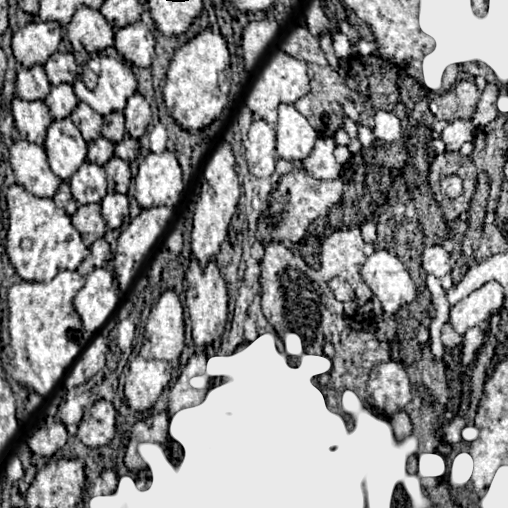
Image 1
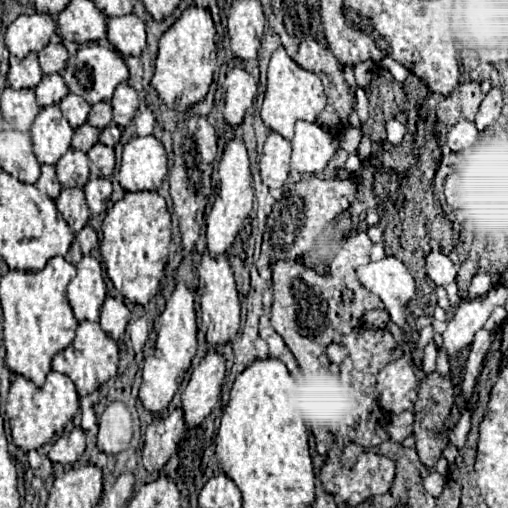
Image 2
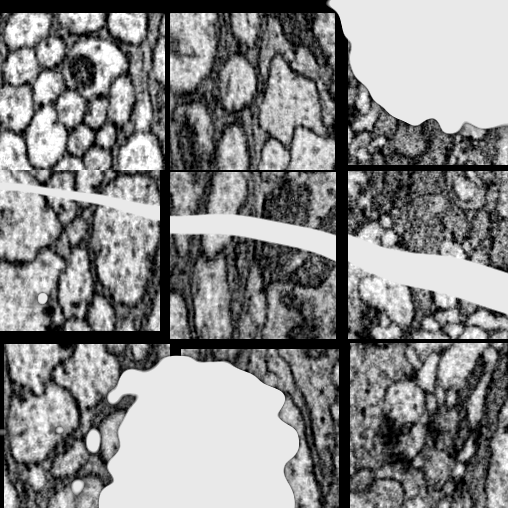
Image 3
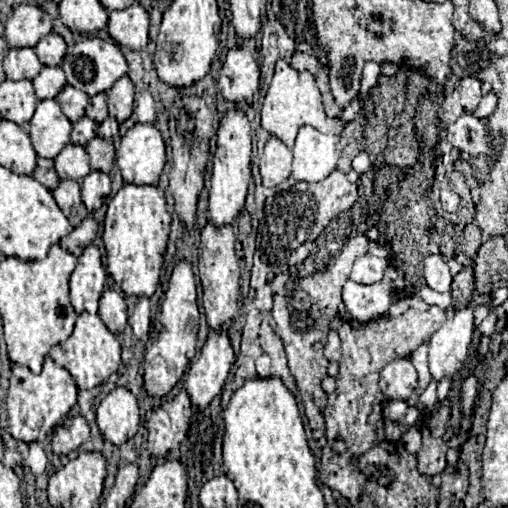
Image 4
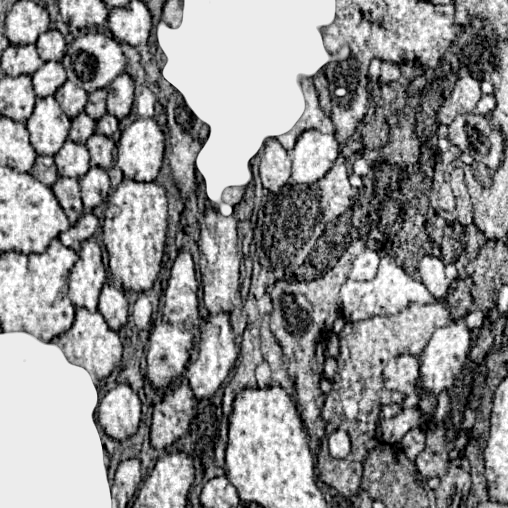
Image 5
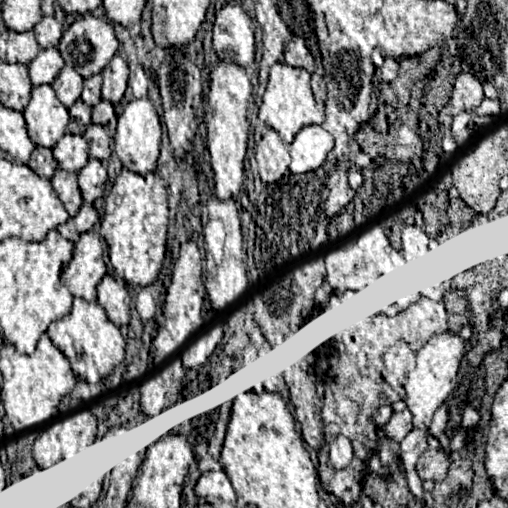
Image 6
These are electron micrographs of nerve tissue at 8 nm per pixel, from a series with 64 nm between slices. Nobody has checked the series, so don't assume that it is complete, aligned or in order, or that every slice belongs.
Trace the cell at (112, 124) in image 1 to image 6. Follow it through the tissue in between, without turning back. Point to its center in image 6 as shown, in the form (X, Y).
(92, 92)

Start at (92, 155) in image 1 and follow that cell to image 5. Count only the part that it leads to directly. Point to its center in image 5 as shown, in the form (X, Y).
(83, 128)

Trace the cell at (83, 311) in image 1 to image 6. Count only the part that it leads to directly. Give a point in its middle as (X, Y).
(81, 277)

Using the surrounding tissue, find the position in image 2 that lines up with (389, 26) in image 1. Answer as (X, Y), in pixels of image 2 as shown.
(399, 33)

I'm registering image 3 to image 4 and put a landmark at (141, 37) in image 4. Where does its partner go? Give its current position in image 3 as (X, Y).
(141, 28)

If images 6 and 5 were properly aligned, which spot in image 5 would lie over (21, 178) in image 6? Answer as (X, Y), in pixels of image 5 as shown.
(22, 183)

